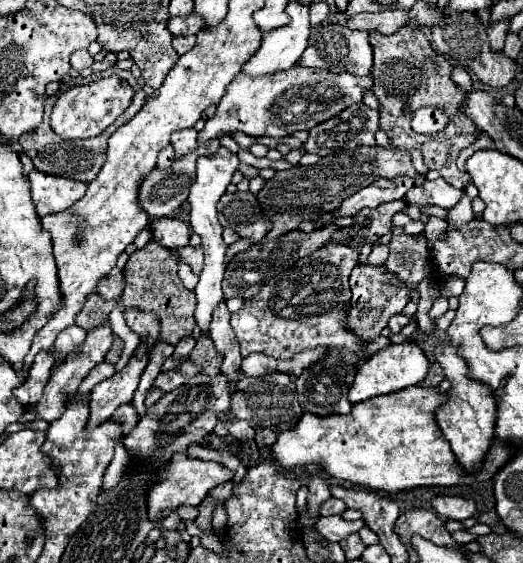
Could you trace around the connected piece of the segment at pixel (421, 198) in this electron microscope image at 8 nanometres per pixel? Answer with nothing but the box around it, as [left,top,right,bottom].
[406,178,462,218]

